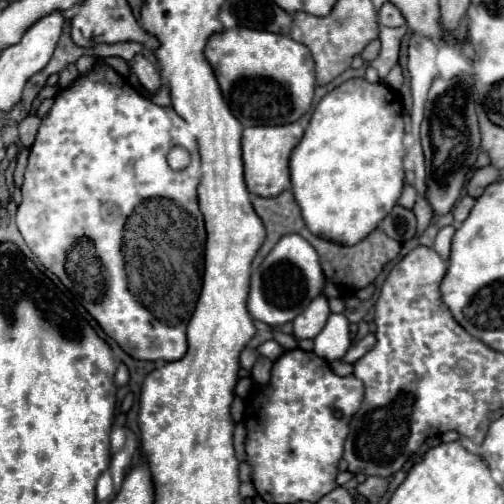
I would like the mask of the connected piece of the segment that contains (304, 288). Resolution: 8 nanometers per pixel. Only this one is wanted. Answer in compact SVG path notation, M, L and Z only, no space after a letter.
M287 234L253 272L247 308L255 320L261 320L269 326L281 326L295 320L311 304L313 298L323 294L323 288L325 278L315 248L303 236Z

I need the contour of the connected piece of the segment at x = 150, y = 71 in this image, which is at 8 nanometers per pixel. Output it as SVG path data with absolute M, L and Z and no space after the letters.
M135 56L133 62L131 62L131 68L133 68L133 72L137 74L141 86L143 86L151 96L155 96L157 90L161 88L161 76L159 76L157 68L155 68L145 56Z

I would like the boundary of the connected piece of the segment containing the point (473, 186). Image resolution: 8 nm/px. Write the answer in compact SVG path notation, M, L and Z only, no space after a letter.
M495 166L479 168L479 170L473 174L473 178L469 180L469 184L467 184L467 192L469 192L469 196L479 198L479 196L483 194L483 190L485 190L489 184L493 184L493 182L499 180L499 174L501 174L501 170L495 168Z

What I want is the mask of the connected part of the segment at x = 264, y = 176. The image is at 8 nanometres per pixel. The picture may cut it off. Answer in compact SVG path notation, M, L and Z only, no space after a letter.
M299 122L285 126L253 126L243 132L243 162L245 162L245 182L251 194L273 198L291 186L289 178L289 156L291 150L303 138L303 128Z

